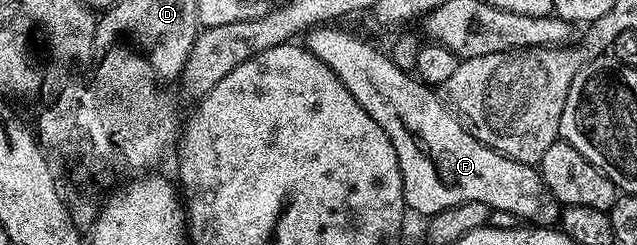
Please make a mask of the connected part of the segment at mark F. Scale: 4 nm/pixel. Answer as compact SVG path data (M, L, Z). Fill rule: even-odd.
M318 26L310 28L303 36L303 47L319 58L319 62L323 62L327 67L335 73L336 76L343 82L343 86L347 86L347 90L351 94L351 98L355 98L355 102L359 102L359 106L363 106L363 110L367 110L367 114L371 114L371 118L375 118L375 122L379 122L379 126L383 130L383 134L387 134L387 138L391 138L391 146L395 146L395 158L399 158L399 170L403 178L403 198L405 199L405 207L410 213L418 212L422 218L434 216L437 212L447 210L456 204L463 202L483 202L493 212L506 212L513 216L514 221L524 222L529 226L553 226L560 221L562 205L557 203L549 188L541 180L541 173L534 165L524 164L518 160L512 160L496 152L494 148L488 148L486 144L481 144L471 133L461 125L460 120L445 107L445 101L430 85L422 84L417 79L416 75L399 70L399 66L395 66L395 62L384 51L380 52L373 44L368 44L361 36L356 36L353 32L348 32L345 28L337 28L341 26Z

